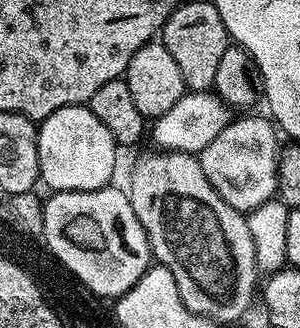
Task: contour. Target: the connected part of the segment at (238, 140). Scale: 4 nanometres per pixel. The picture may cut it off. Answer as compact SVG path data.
M258 115L248 119L235 118L197 156L212 189L220 193L224 202L243 213L254 211L276 195L280 146L274 137L275 124L269 118L266 119Z

